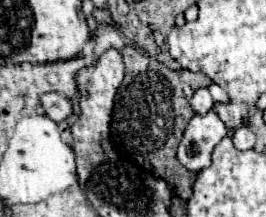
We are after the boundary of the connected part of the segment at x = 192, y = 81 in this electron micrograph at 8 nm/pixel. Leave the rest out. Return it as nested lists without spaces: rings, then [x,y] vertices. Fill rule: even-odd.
[[[132,47],[120,51],[126,63],[126,77],[116,95],[116,107],[112,117],[112,141],[116,147],[126,147],[128,157],[138,157],[138,165],[156,177],[166,179],[182,199],[192,197],[192,185],[196,173],[188,171],[176,159],[176,147],[180,145],[184,127],[194,115],[190,107],[190,97],[196,87],[210,87],[210,77],[204,73],[192,73],[188,69],[172,71],[146,55],[140,55]]]

